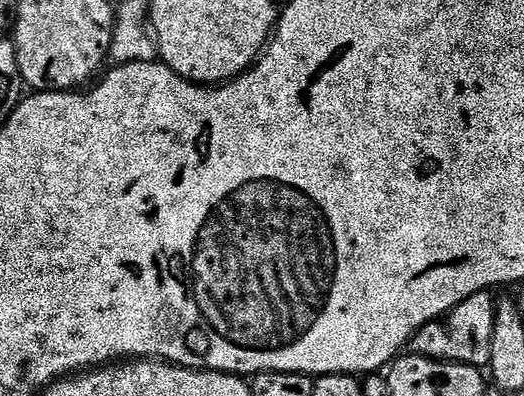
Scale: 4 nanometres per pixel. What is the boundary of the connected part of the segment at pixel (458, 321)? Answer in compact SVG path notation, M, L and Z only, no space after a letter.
M489 291L477 292L446 315L438 317L437 320L429 320L415 334L412 341L413 351L430 360L471 364L476 369L485 369L492 358L492 338L496 322L496 300L490 296L493 295Z

